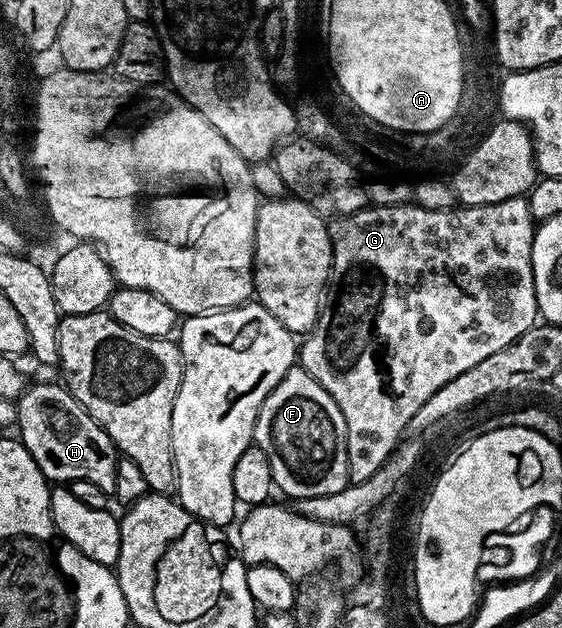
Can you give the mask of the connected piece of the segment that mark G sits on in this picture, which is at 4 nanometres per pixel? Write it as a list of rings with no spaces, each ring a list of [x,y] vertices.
[[[527,196],[511,197],[502,203],[489,205],[466,205],[434,211],[415,203],[407,205],[373,205],[369,204],[357,213],[346,213],[335,218],[336,222],[328,225],[328,234],[332,240],[332,270],[328,276],[326,292],[322,298],[320,314],[316,326],[298,345],[298,365],[322,386],[338,403],[338,411],[342,411],[342,419],[346,419],[346,455],[348,456],[349,482],[370,479],[388,458],[396,452],[401,444],[400,436],[412,424],[412,417],[450,379],[462,375],[462,371],[470,371],[474,363],[482,363],[494,351],[502,351],[514,339],[522,336],[527,329],[538,321],[536,308],[536,288],[534,287],[534,271],[532,270],[532,238],[534,236],[534,218],[528,206]]]

